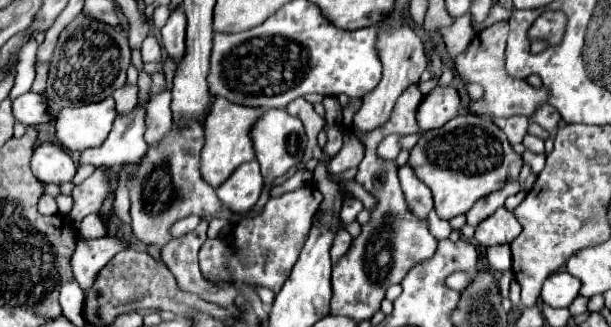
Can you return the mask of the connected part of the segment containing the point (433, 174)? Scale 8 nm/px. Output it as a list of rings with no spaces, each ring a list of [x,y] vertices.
[[[464,113],[440,129],[422,133],[410,151],[408,165],[412,165],[416,177],[432,191],[434,211],[438,217],[448,221],[460,213],[466,213],[480,197],[498,191],[506,179],[516,179],[522,159],[512,151],[504,131],[492,125],[490,117],[474,117],[472,113]]]

